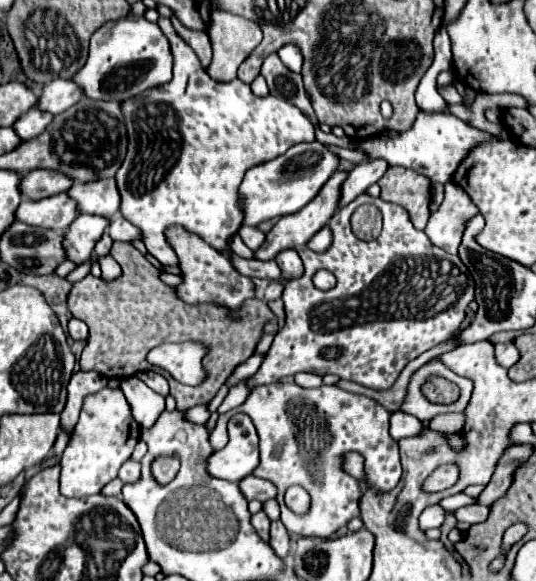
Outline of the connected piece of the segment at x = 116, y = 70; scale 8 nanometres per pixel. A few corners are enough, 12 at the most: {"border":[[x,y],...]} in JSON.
{"border":[[144,16],[100,26],[72,78],[92,100],[172,78],[166,36]]}

